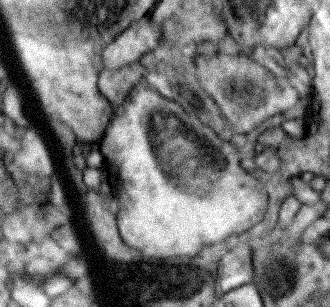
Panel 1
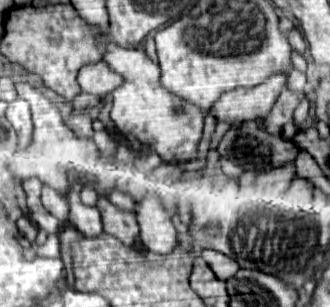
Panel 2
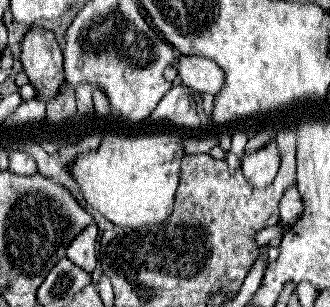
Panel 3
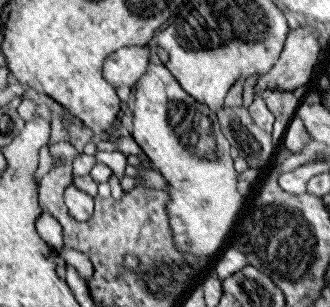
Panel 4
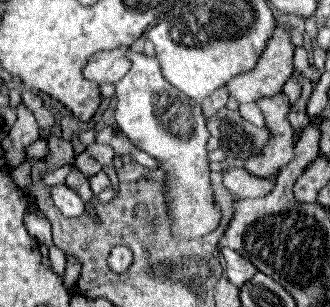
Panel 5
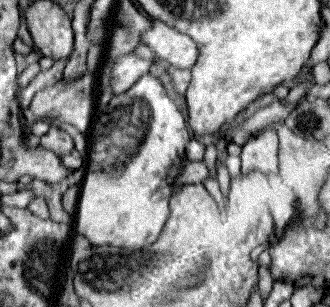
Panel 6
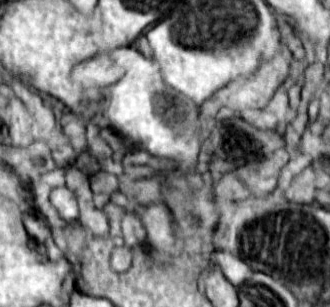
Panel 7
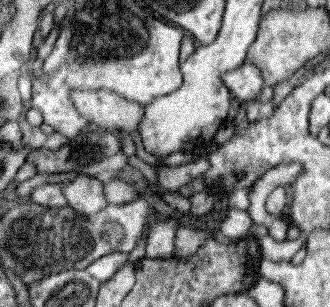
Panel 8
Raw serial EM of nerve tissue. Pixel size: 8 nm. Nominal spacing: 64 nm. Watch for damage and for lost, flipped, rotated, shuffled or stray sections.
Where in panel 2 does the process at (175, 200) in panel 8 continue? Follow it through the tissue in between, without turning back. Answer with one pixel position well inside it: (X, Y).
(123, 225)

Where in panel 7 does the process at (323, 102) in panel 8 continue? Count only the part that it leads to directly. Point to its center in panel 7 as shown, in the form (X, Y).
(19, 130)

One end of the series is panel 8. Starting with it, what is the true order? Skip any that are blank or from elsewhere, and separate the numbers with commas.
8, 2, 7, 5, 4, 3, 6, 1

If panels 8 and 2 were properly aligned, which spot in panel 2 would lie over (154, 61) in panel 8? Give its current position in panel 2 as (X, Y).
(183, 63)

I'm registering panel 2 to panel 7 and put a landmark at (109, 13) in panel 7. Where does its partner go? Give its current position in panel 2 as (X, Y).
(117, 15)

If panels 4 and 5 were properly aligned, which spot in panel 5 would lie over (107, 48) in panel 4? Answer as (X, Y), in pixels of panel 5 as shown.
(100, 43)

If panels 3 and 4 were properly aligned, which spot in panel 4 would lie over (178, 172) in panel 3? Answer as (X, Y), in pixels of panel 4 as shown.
(163, 208)

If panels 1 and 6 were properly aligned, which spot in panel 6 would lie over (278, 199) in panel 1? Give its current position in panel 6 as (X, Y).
(50, 199)

